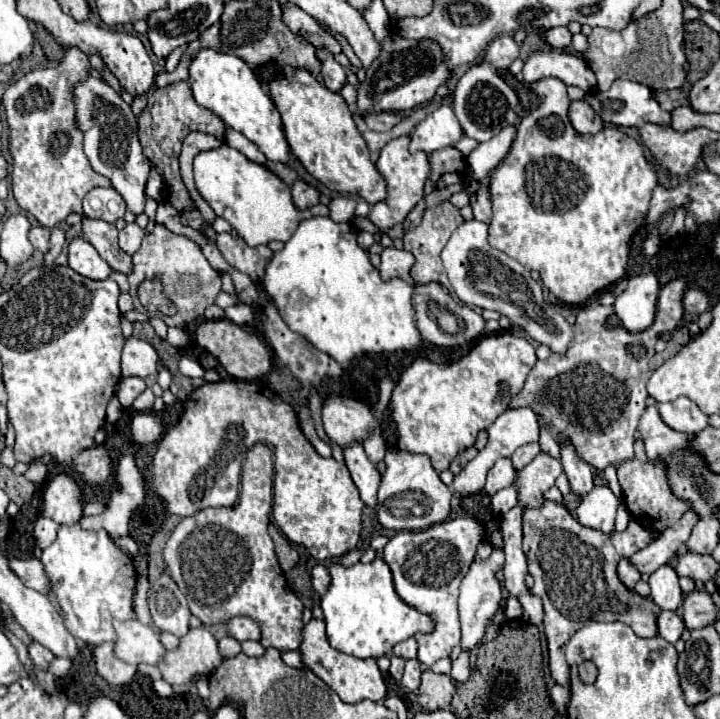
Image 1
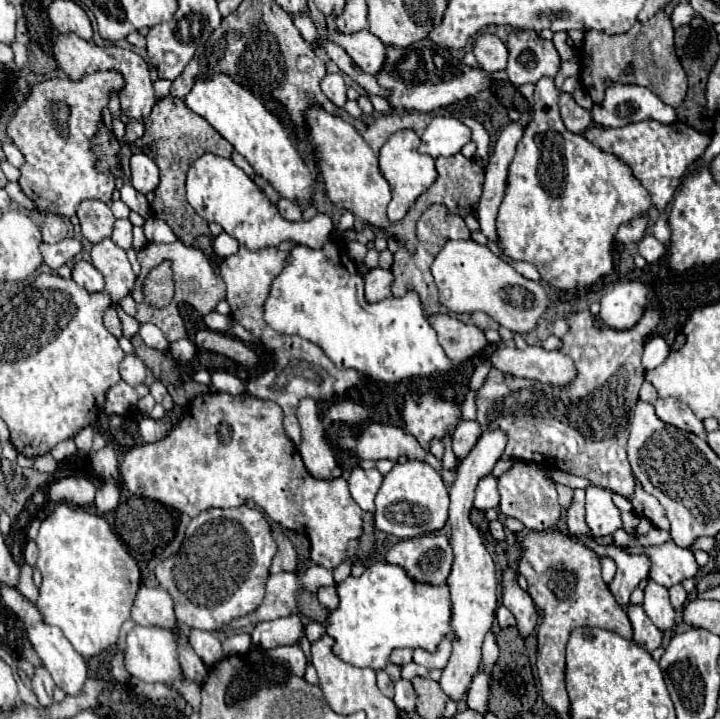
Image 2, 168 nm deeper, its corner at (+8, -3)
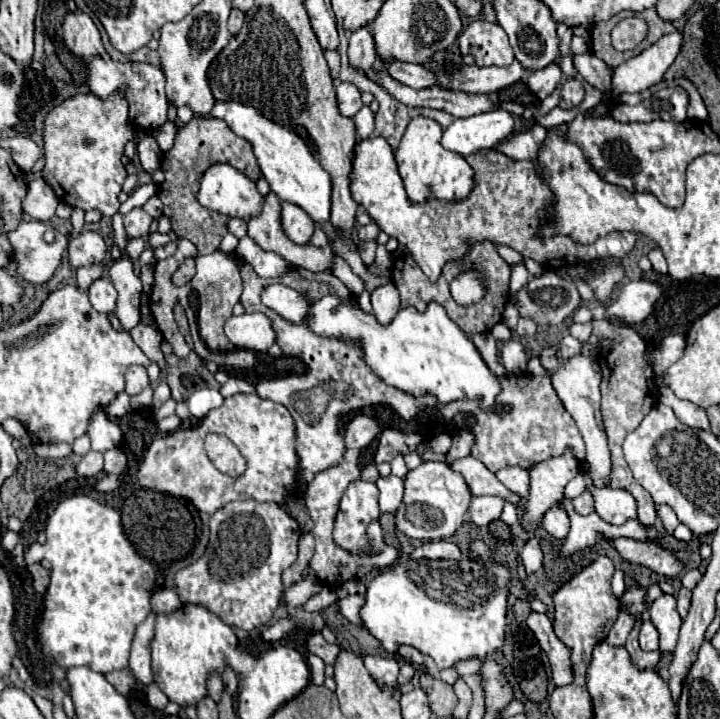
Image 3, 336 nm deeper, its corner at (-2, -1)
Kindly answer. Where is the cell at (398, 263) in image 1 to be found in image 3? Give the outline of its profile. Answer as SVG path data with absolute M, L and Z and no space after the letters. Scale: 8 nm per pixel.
M392 282L378 286L372 292L372 312L378 322L388 324L394 318L394 312L400 308L400 294Z

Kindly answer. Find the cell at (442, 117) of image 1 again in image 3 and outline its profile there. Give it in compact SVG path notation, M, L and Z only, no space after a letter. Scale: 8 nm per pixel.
M492 110L470 118L456 118L444 128L440 144L460 156L494 148L514 132L514 118L506 110Z

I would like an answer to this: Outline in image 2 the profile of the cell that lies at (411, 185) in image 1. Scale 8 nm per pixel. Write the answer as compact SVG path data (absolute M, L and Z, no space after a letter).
M400 130L388 138L388 142L380 150L380 172L388 180L392 188L392 202L388 206L388 218L390 222L398 222L406 216L406 212L412 208L416 198L436 182L436 164L434 158L428 154L418 152L420 136L414 130Z

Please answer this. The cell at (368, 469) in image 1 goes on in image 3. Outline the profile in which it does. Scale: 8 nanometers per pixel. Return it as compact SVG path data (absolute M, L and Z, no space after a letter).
M386 476L386 478L378 478L376 486L380 490L380 512L396 512L398 504L402 502L402 494L404 494L404 480L398 476Z

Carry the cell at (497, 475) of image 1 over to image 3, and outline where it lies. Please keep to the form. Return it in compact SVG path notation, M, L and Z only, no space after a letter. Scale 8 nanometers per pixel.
M476 496L470 504L470 520L476 526L488 526L492 520L500 518L504 508L504 498L500 496Z

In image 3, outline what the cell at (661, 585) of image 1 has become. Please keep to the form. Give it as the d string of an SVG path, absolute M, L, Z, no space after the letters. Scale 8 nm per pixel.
M662 594L656 598L650 606L650 620L660 632L660 652L672 652L682 624L682 618L676 610L676 598L672 594Z

